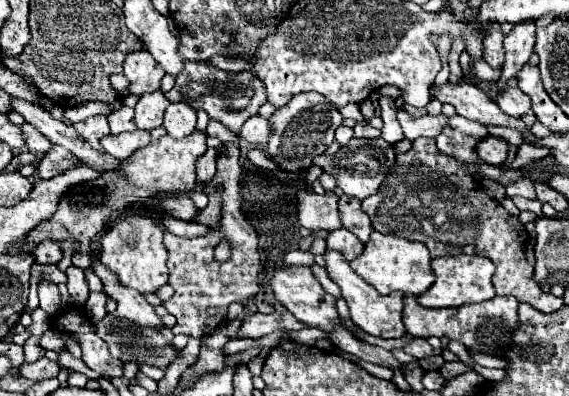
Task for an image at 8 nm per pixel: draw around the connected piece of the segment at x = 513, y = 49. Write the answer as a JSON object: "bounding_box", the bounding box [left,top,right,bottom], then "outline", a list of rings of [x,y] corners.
{"bounding_box":[496,20,536,90],"outline":[[[526,20],[522,24],[516,24],[512,32],[504,38],[504,50],[506,60],[502,66],[502,78],[496,82],[496,86],[502,90],[506,88],[506,82],[518,74],[518,68],[528,62],[532,50],[536,44],[536,24],[534,20]]]}

